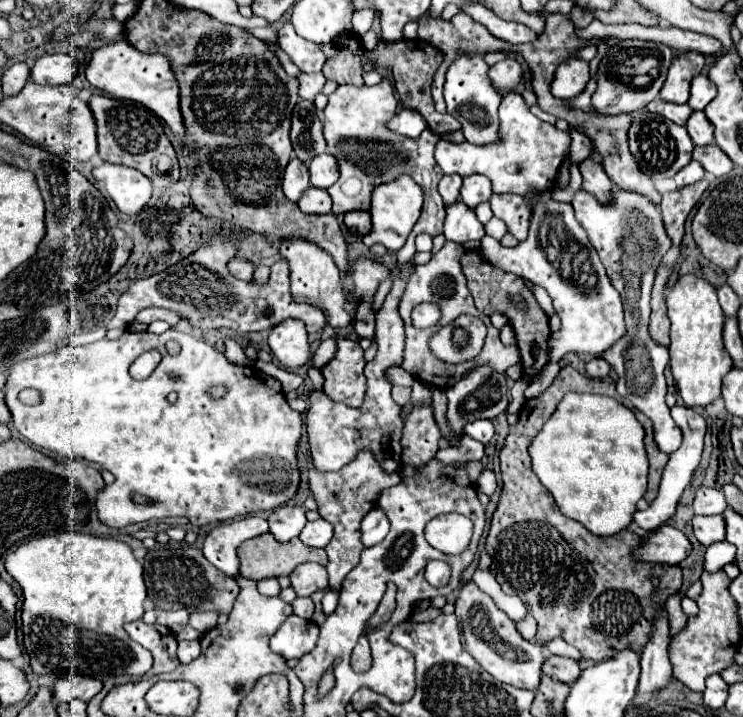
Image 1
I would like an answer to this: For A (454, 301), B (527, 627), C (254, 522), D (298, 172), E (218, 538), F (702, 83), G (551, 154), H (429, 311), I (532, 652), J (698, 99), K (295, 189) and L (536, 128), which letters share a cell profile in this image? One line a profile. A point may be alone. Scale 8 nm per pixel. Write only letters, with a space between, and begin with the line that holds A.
A
B
C E
D K
F J
G L
H
I

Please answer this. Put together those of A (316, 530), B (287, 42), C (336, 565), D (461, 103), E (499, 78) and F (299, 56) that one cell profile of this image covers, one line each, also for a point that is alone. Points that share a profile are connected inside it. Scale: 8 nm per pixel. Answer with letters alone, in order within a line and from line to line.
A
B F
C
D
E

